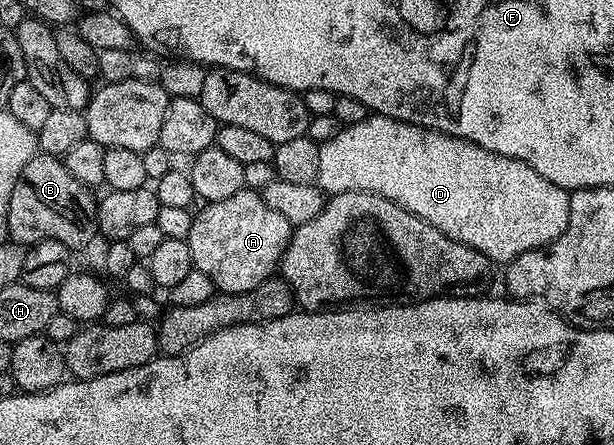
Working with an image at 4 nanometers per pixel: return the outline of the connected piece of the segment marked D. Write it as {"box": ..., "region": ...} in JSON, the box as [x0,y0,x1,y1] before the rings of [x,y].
{"box":[316,115,570,262],"region":[[[371,115],[363,119],[363,123],[342,127],[335,139],[327,139],[327,143],[320,147],[316,184],[326,194],[359,191],[391,199],[407,212],[431,223],[431,227],[443,231],[443,235],[467,247],[475,247],[475,251],[487,255],[491,262],[511,262],[527,251],[549,245],[565,233],[570,190],[543,179],[543,175],[527,167],[525,161],[495,155],[495,151],[487,151],[461,137],[426,129],[423,125]]]}

